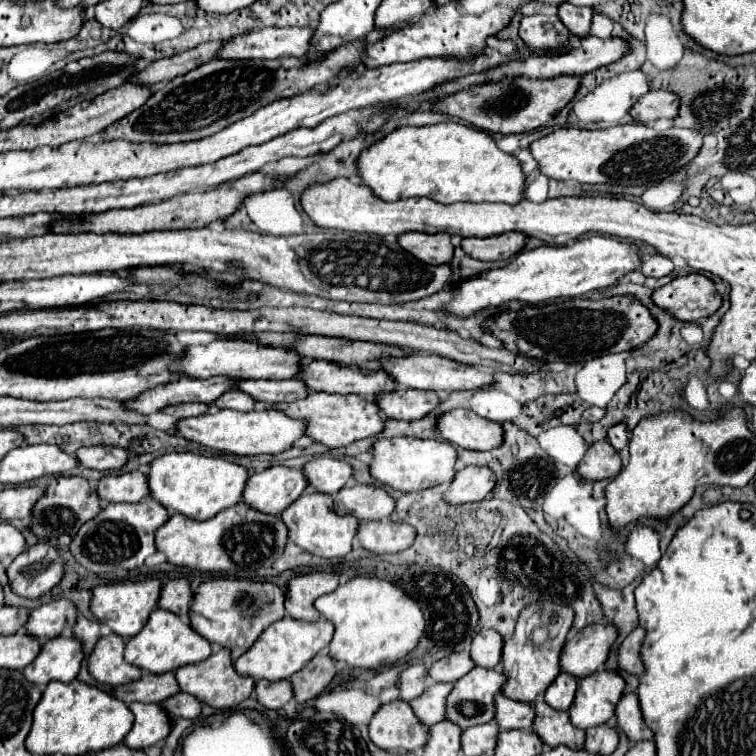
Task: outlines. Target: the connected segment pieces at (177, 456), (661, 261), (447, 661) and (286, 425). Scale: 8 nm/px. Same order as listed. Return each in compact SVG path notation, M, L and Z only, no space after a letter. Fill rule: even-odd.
M171 452L155 458L149 472L151 496L165 508L173 508L191 518L209 520L225 508L241 502L247 484L247 468L223 458L209 458L193 452Z
M655 254L651 258L647 258L641 266L643 274L645 276L651 276L651 278L663 278L663 276L669 276L673 272L673 262L667 258L667 256L661 256L661 254Z
M453 652L453 654L437 660L429 668L429 678L435 682L457 682L473 668L475 668L475 662L471 660L469 652Z
M219 410L217 414L203 414L197 418L179 420L179 434L187 440L199 442L207 448L219 450L219 452L231 452L231 454L281 454L293 446L295 440L303 438L307 432L305 420L289 418L281 410L251 410L251 412L239 412L239 410Z

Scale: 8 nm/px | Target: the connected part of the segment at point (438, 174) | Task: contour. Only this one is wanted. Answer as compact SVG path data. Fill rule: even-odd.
M441 122L435 126L401 126L361 150L357 158L361 184L387 202L425 196L441 204L491 202L517 204L523 200L525 174L517 158L501 152L495 140L477 128Z

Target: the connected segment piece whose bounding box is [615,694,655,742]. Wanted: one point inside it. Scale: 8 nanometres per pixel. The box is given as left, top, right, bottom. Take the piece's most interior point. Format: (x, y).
(629, 716)

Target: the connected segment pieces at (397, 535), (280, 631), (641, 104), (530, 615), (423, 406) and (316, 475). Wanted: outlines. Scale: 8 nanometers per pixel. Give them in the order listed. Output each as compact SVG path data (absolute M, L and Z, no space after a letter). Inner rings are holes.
M393 520L361 522L357 536L359 536L363 548L367 548L367 550L371 550L375 554L403 552L417 538L415 528L411 524L407 524L407 522L393 522Z
M285 616L283 620L271 624L263 636L243 654L235 660L235 670L243 676L251 676L255 680L285 680L291 678L295 672L299 672L317 652L329 646L331 642L331 622L317 620L317 622L301 622L293 620L291 616Z
M649 90L643 98L639 98L633 108L631 116L635 122L647 124L657 118L669 118L673 120L679 110L679 98L673 92L667 90Z
M533 602L525 606L519 614L515 634L511 640L505 642L503 648L503 672L507 672L507 688L503 688L505 696L511 696L513 700L521 702L533 702L537 694L545 692L549 684L559 676L561 666L559 658L567 642L567 634L573 626L575 612L569 606L553 604L553 602ZM547 616L549 624L543 624L543 618Z
M395 390L377 396L377 404L389 418L421 420L441 404L441 398L435 392L425 390Z
M315 458L305 464L303 474L307 476L309 484L325 494L337 494L341 488L345 488L353 480L353 466L345 460L337 458Z

